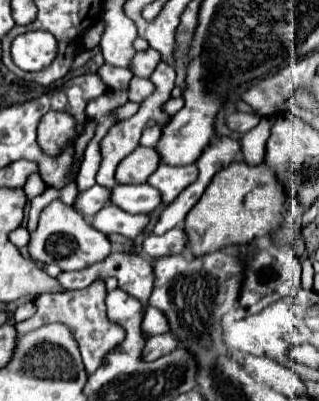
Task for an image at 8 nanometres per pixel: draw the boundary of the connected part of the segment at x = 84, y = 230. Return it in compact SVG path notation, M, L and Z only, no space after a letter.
M52 201L40 213L38 227L30 231L28 253L34 261L40 261L44 265L58 263L62 271L76 271L86 269L98 261L104 261L110 255L110 241L106 239L104 233L92 229L92 225L88 225L86 219L76 209L64 205L62 201Z

